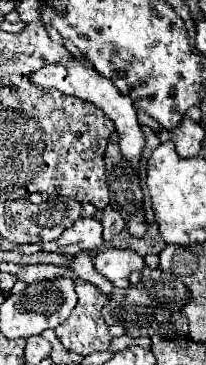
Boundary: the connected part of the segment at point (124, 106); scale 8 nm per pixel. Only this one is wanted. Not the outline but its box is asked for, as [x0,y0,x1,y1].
[31,58,145,176]

